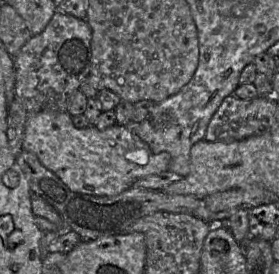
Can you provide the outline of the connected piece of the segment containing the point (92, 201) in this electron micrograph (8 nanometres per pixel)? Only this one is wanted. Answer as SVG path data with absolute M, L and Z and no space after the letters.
M22 150L17 161L25 175L30 191L51 205L63 218L68 228L75 231L83 240L95 240L104 236L125 232L138 219L164 211L197 216L202 200L188 195L168 195L163 191L130 187L115 196L94 196L71 191L52 171L44 167L37 156Z

